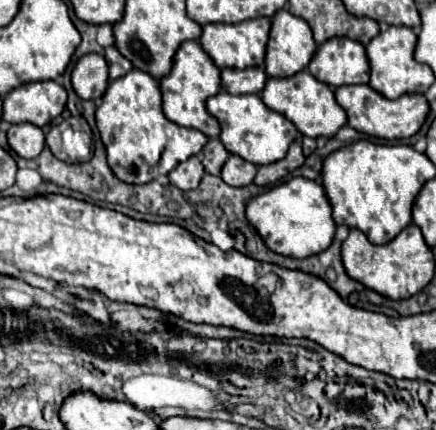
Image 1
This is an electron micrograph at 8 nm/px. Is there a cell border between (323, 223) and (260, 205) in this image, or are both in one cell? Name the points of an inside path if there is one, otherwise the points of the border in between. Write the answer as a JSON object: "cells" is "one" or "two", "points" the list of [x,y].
{"cells":"one","points":[[266,199]]}

